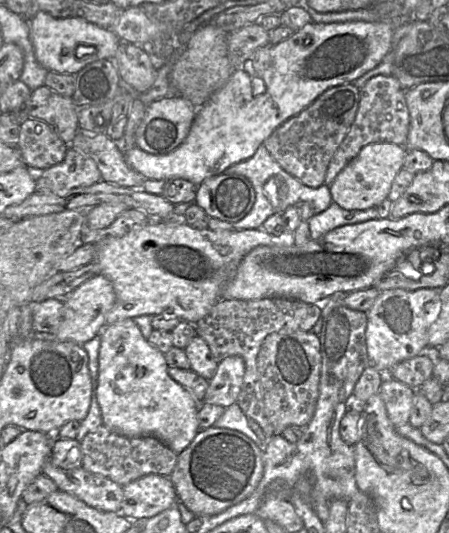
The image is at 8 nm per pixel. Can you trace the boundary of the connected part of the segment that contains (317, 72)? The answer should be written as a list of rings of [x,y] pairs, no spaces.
[[[397,17],[392,21],[376,22],[311,22],[277,44],[270,43],[256,49],[244,62],[242,69],[234,69],[224,86],[203,106],[197,107],[189,133],[176,149],[167,154],[151,154],[134,145],[124,153],[127,165],[147,180],[181,178],[197,186],[208,178],[224,173],[233,164],[251,158],[276,128],[298,115],[323,92],[351,83],[378,66],[391,49],[394,30],[408,20],[406,17]]]

